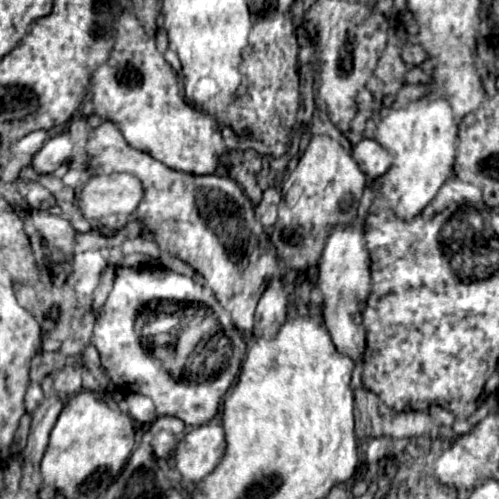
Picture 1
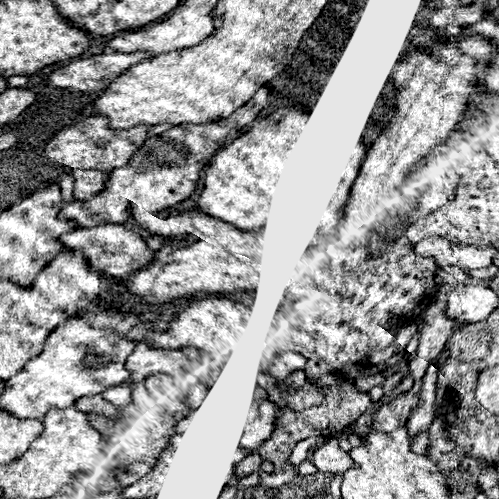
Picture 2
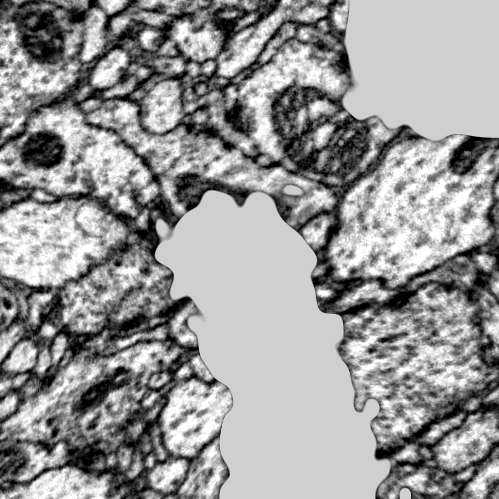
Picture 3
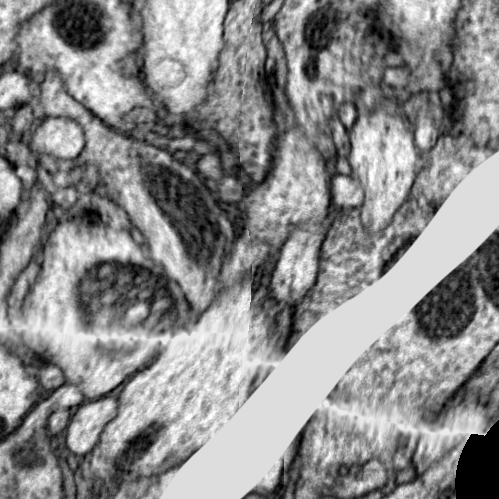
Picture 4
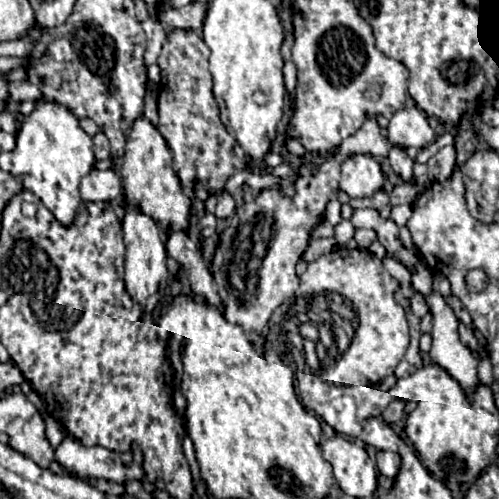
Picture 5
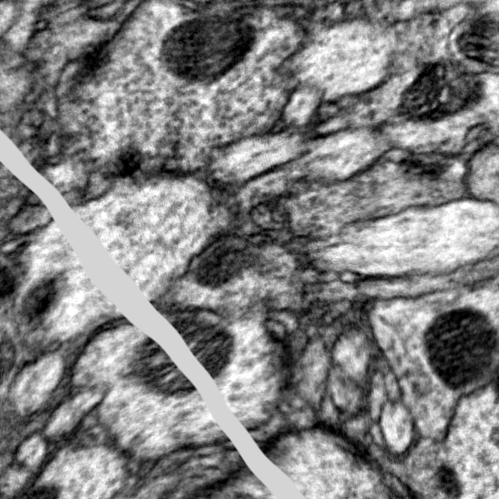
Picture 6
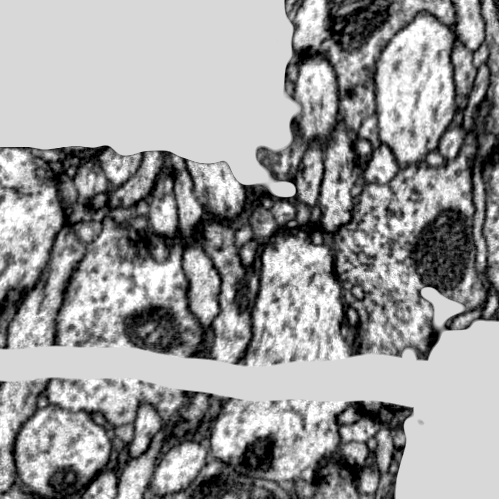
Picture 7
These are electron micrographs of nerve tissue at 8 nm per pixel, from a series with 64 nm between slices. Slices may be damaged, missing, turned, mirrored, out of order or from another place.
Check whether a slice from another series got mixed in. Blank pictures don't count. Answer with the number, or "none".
2

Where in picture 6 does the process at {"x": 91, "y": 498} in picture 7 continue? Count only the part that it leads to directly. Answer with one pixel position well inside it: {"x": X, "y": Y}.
{"x": 31, "y": 453}

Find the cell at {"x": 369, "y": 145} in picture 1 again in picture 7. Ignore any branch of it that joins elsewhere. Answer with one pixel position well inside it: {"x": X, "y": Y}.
{"x": 382, "y": 167}

